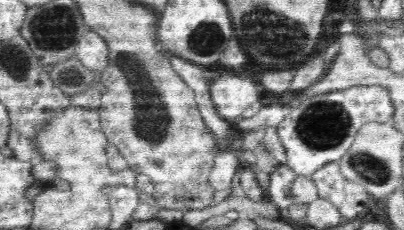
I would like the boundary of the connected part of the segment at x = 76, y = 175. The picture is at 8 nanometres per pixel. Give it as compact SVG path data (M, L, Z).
M69 106L55 113L55 118L47 122L47 126L34 136L34 146L40 152L39 160L48 160L56 164L57 176L67 182L89 182L95 180L97 187L112 187L123 184L136 186L136 176L132 169L125 168L119 172L109 168L106 146L109 145L102 132L98 109Z

